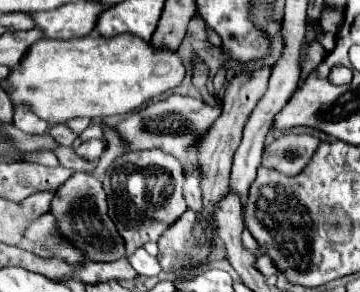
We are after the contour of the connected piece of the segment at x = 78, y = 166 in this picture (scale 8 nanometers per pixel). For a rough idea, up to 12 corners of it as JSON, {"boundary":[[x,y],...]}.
{"boundary":[[57,146],[57,154],[63,166],[79,172],[93,172],[95,164],[85,162],[73,148]]}

